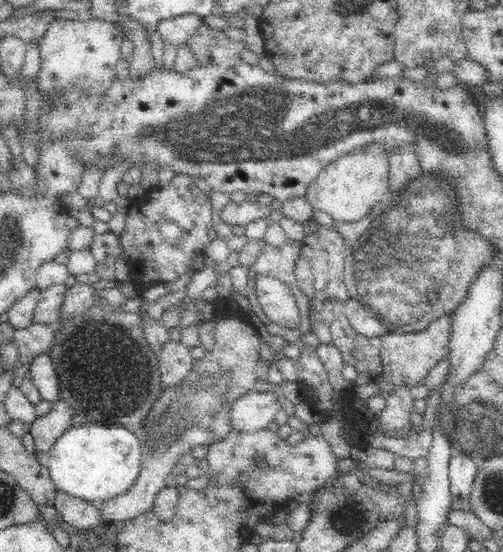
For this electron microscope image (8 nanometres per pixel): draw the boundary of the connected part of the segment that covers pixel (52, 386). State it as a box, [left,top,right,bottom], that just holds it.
[30,352,60,403]

